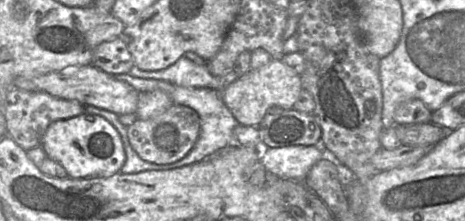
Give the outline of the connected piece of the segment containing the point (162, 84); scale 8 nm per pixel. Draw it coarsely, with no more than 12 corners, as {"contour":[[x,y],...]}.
{"contour":[[129,74],[138,92],[161,90],[199,115],[193,149],[173,166],[208,159],[232,144],[239,123],[220,91]]}

